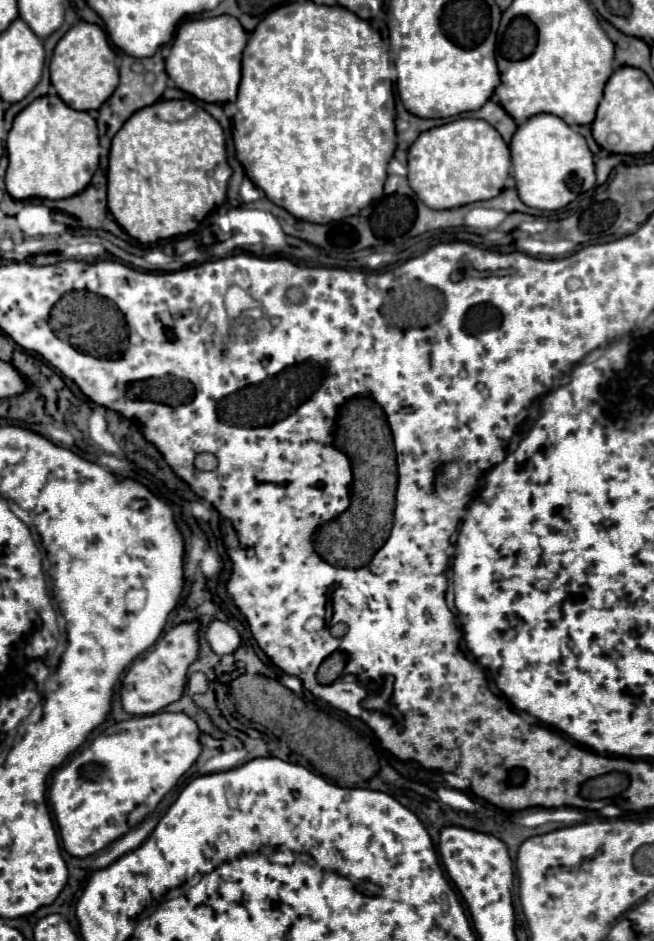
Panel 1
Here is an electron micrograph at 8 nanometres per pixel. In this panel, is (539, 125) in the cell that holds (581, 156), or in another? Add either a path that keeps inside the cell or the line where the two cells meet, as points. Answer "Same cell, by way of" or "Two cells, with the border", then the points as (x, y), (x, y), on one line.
Same cell, by way of (565, 149), (550, 145)

